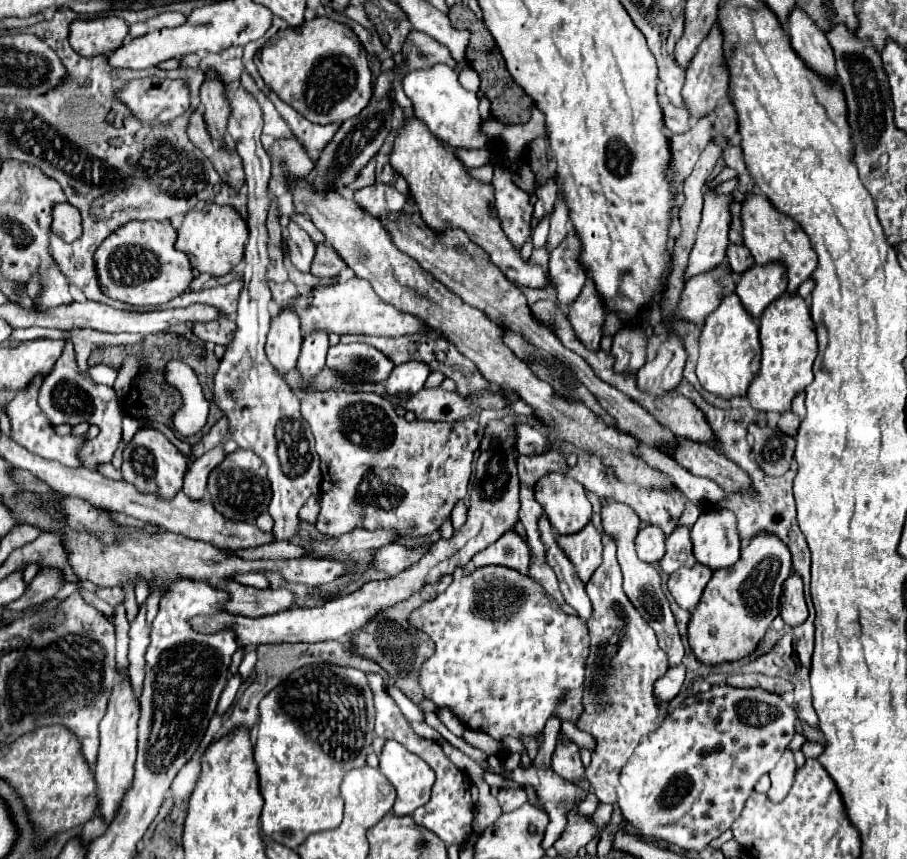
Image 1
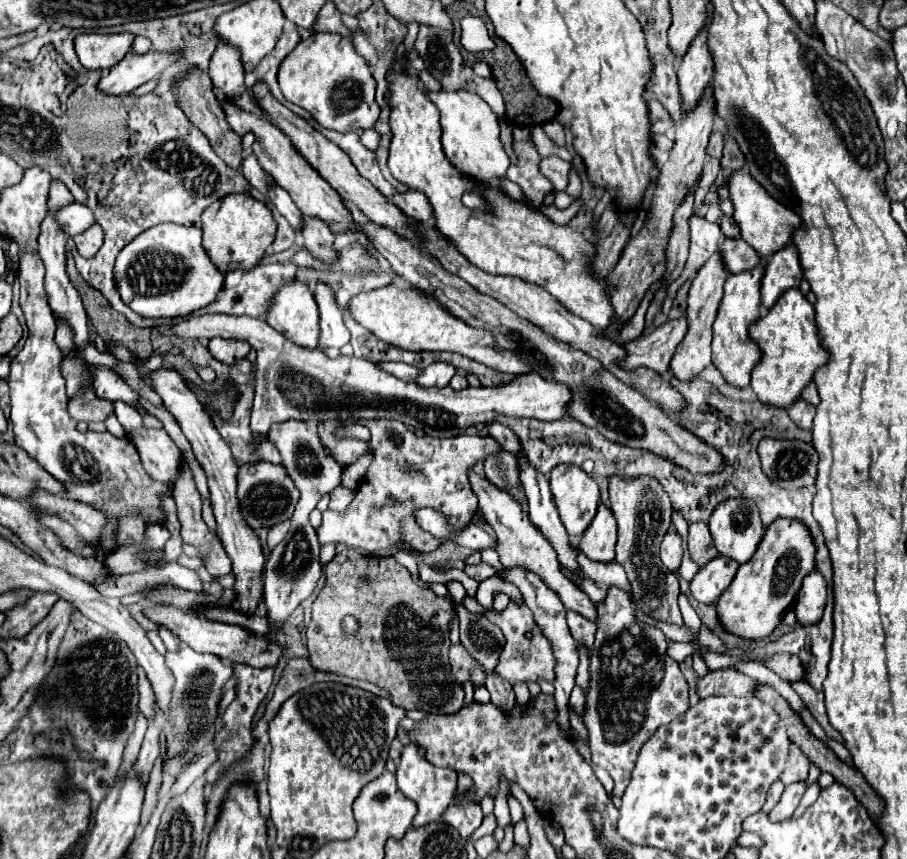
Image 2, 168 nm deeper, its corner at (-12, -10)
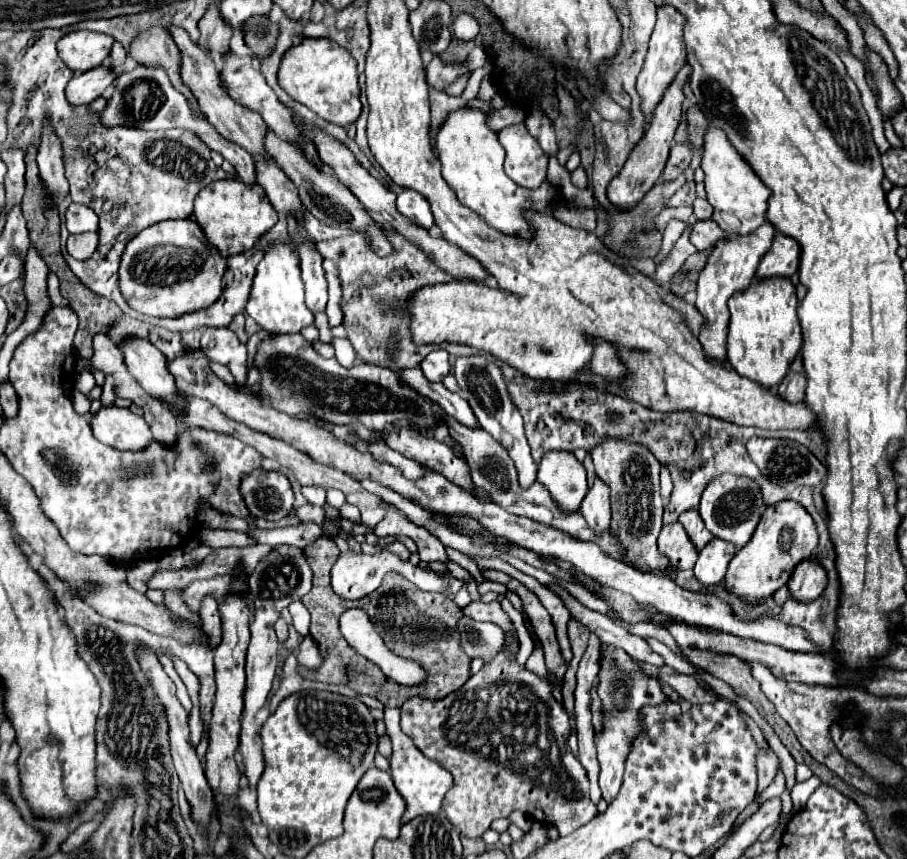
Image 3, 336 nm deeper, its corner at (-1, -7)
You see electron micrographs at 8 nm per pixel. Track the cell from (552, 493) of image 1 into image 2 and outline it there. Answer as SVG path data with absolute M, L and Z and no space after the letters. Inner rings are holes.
M558 464L550 472L550 488L568 536L582 536L600 504L598 482L578 466Z

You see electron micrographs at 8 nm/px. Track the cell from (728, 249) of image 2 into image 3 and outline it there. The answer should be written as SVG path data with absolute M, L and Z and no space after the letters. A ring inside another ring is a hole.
M713 219L697 221L691 231L691 243L699 251L711 251L717 245L717 241L721 241L725 237L727 237L727 233Z

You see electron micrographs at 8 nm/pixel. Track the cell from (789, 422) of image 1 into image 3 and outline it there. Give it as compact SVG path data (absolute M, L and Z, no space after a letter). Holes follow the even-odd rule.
M789 373L783 379L783 385L779 385L777 393L787 403L801 403L805 399L805 377L799 373Z

